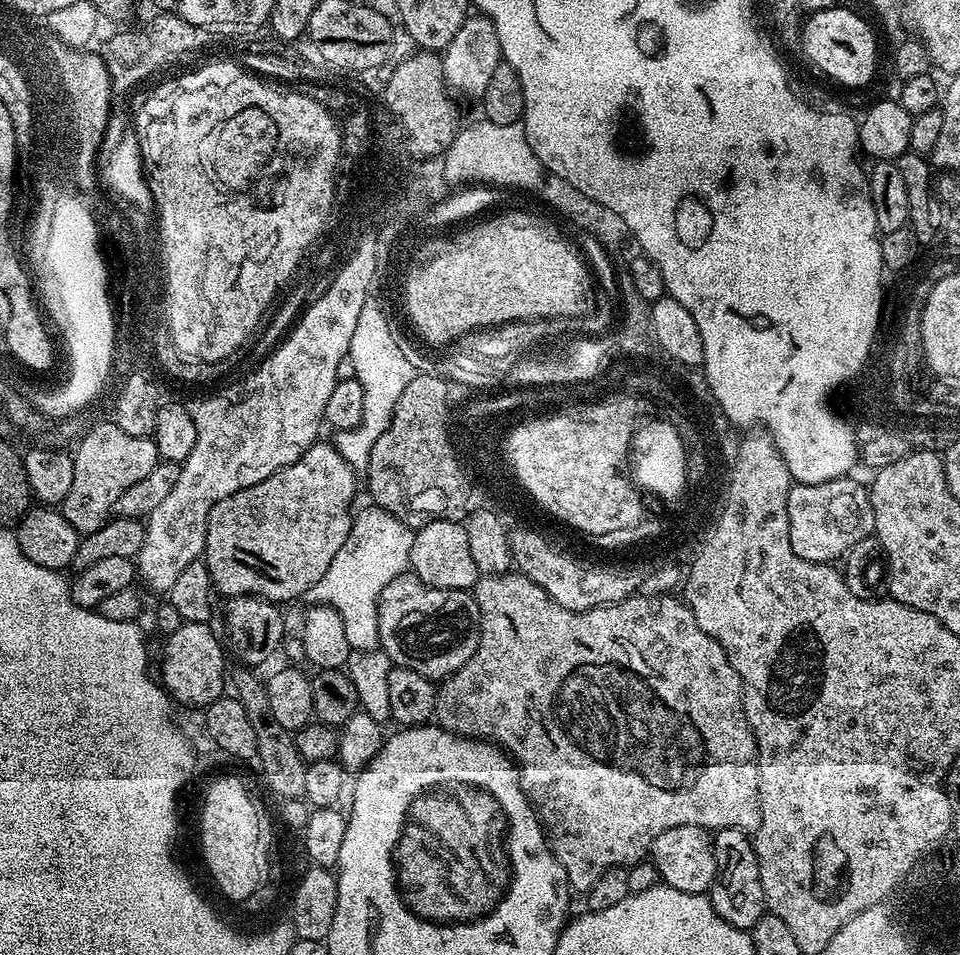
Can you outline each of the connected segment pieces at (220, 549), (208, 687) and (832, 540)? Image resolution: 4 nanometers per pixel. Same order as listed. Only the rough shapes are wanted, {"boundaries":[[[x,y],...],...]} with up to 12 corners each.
{"boundaries":[[[317,442],[219,500],[224,598],[307,597],[350,534],[352,465]],[[208,624],[167,637],[162,684],[204,710],[225,695],[224,652]],[[853,478],[793,483],[790,546],[826,564],[874,532]]]}

